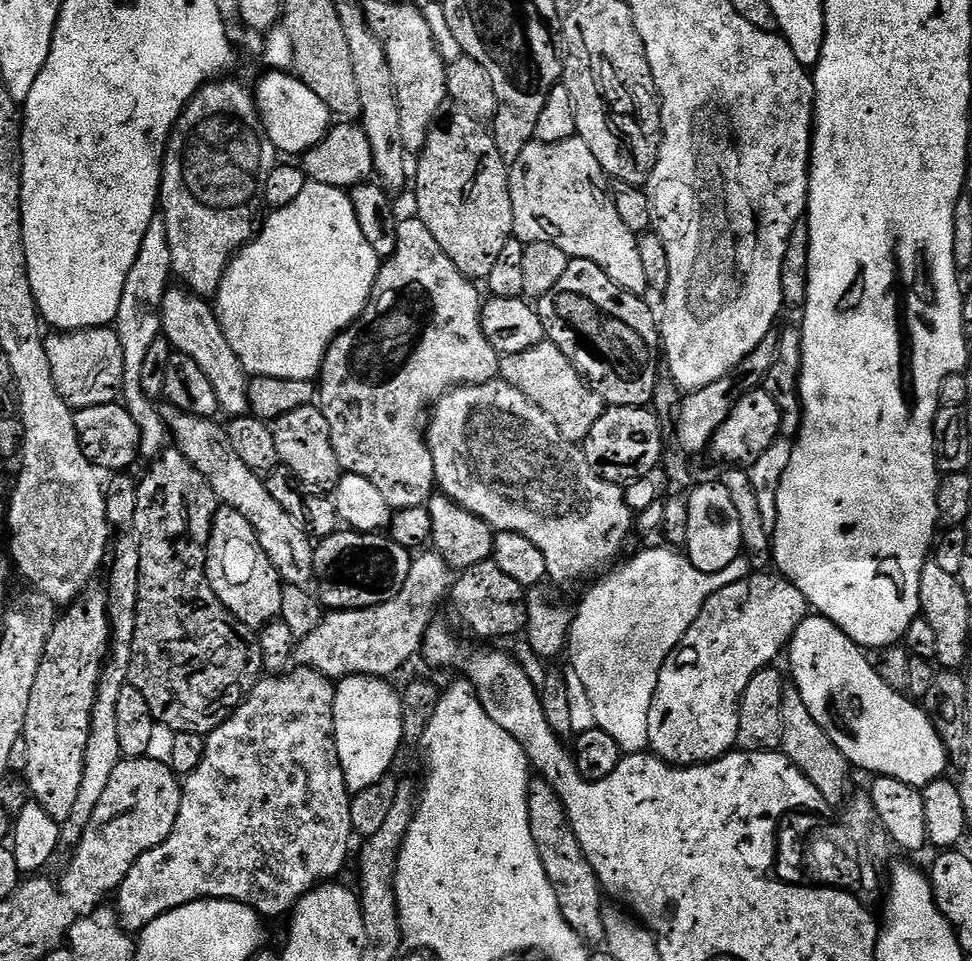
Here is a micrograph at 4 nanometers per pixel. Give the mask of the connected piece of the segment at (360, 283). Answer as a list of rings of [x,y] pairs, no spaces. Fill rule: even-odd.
[[[308,183],[290,202],[290,206],[277,208],[271,213],[268,221],[263,221],[262,227],[257,231],[255,237],[244,245],[232,259],[232,265],[226,270],[226,274],[220,283],[220,289],[214,297],[216,316],[220,319],[222,330],[226,334],[226,342],[234,346],[234,354],[238,354],[238,362],[242,362],[244,371],[249,377],[265,376],[266,378],[302,378],[303,380],[316,380],[320,374],[320,367],[324,361],[326,350],[334,342],[339,332],[344,332],[363,313],[368,305],[368,299],[372,297],[372,287],[376,285],[376,275],[380,273],[381,257],[374,254],[370,242],[366,242],[362,235],[362,229],[358,227],[358,218],[354,218],[354,206],[352,197],[343,188],[334,186],[322,186],[321,184]]]

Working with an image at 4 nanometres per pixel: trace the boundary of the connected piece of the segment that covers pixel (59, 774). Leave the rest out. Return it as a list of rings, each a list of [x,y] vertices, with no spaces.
[[[89,590],[67,609],[52,627],[46,650],[38,666],[38,678],[30,690],[30,706],[26,706],[23,738],[29,755],[23,777],[28,781],[31,799],[50,814],[56,823],[64,825],[74,810],[78,786],[82,786],[82,766],[86,762],[86,740],[90,738],[90,722],[100,681],[100,671],[110,655],[110,629],[108,626],[108,597],[103,591]]]

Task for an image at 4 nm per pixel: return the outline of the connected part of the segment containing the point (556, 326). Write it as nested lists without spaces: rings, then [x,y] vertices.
[[[569,259],[568,265],[566,266],[566,274],[562,274],[562,278],[556,283],[554,290],[550,290],[550,294],[541,296],[538,301],[538,311],[542,318],[545,337],[547,337],[554,346],[558,346],[558,350],[562,350],[562,354],[566,354],[566,358],[569,362],[571,362],[572,365],[580,371],[580,375],[592,385],[592,389],[604,399],[605,405],[613,408],[617,408],[618,406],[643,408],[651,405],[652,395],[656,389],[656,381],[662,372],[662,341],[658,327],[658,316],[657,313],[652,313],[652,308],[646,301],[647,299],[622,290],[610,278],[606,278],[606,274],[602,270],[598,270],[598,266],[594,266],[594,262],[574,259]]]

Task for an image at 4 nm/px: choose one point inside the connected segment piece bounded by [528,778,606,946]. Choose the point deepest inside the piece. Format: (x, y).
(580, 897)

